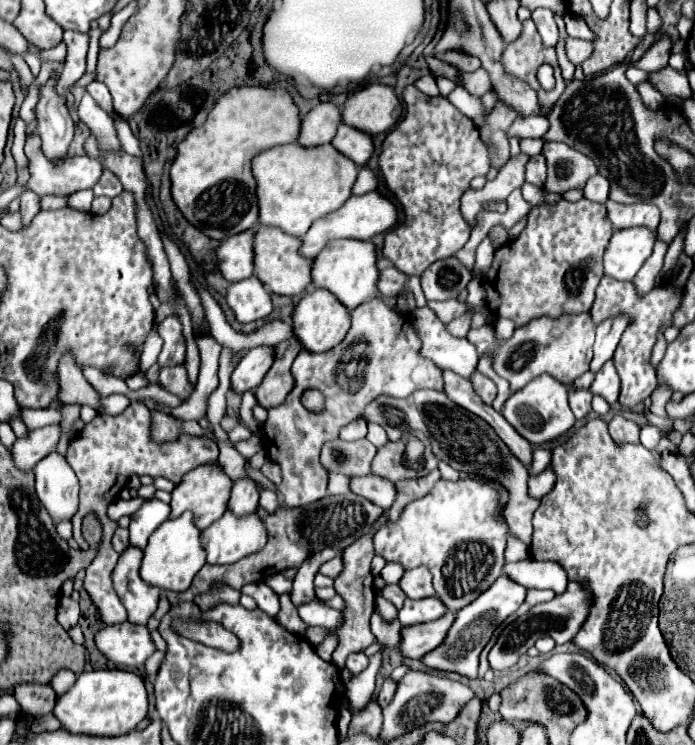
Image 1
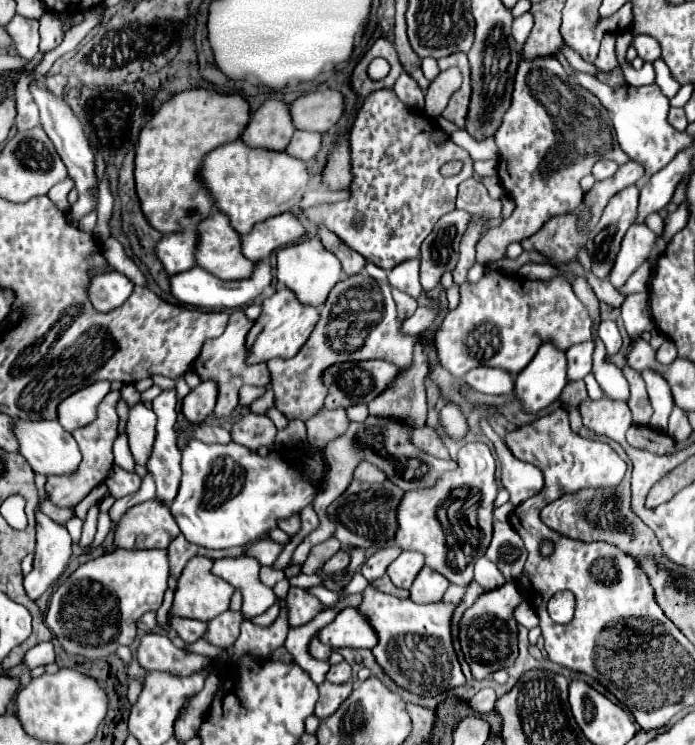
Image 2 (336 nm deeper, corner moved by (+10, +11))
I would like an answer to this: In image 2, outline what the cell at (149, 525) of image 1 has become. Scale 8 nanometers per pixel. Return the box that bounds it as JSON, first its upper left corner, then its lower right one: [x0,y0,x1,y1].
[104,465,140,499]

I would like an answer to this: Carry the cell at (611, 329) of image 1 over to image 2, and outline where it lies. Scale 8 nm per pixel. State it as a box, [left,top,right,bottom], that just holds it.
[608,223,656,289]

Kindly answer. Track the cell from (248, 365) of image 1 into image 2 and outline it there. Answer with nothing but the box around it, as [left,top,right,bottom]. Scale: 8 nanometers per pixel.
[182,381,216,425]

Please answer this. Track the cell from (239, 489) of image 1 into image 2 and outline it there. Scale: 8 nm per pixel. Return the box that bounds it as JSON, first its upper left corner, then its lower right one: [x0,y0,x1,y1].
[232,411,278,449]

